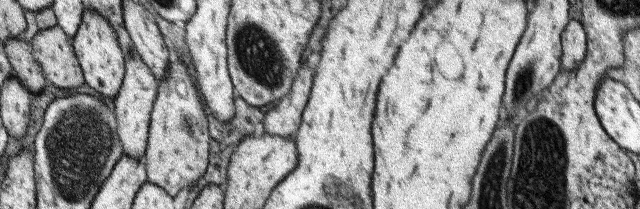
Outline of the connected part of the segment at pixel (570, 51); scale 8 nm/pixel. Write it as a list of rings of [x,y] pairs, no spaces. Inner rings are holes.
[[[570,20],[562,32],[561,70],[576,70],[586,59],[587,34],[581,22]]]

